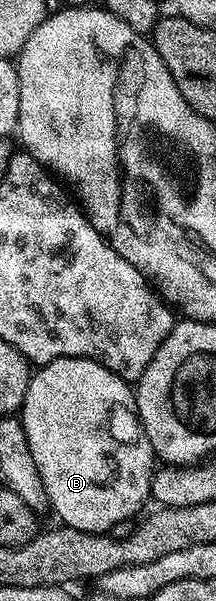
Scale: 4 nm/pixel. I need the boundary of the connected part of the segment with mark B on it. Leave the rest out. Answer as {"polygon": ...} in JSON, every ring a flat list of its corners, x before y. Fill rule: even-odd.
{"polygon":[[67,356,37,367,31,373,28,381,28,389,26,390,26,398,22,409,22,419,26,430,26,438,30,442,30,454,34,454,34,466,38,466,38,474,42,478,42,486,48,495,51,511,53,513,56,511,60,515,59,523,61,525,74,530,82,530,83,532,108,534,111,533,116,523,133,519,137,515,135,512,143,506,144,499,146,501,149,499,152,490,152,477,154,475,154,467,152,468,154,453,150,446,150,438,144,433,144,425,141,424,140,418,136,414,136,397,129,381,124,380,118,374,114,374,106,366,102,366,93,360]]}

